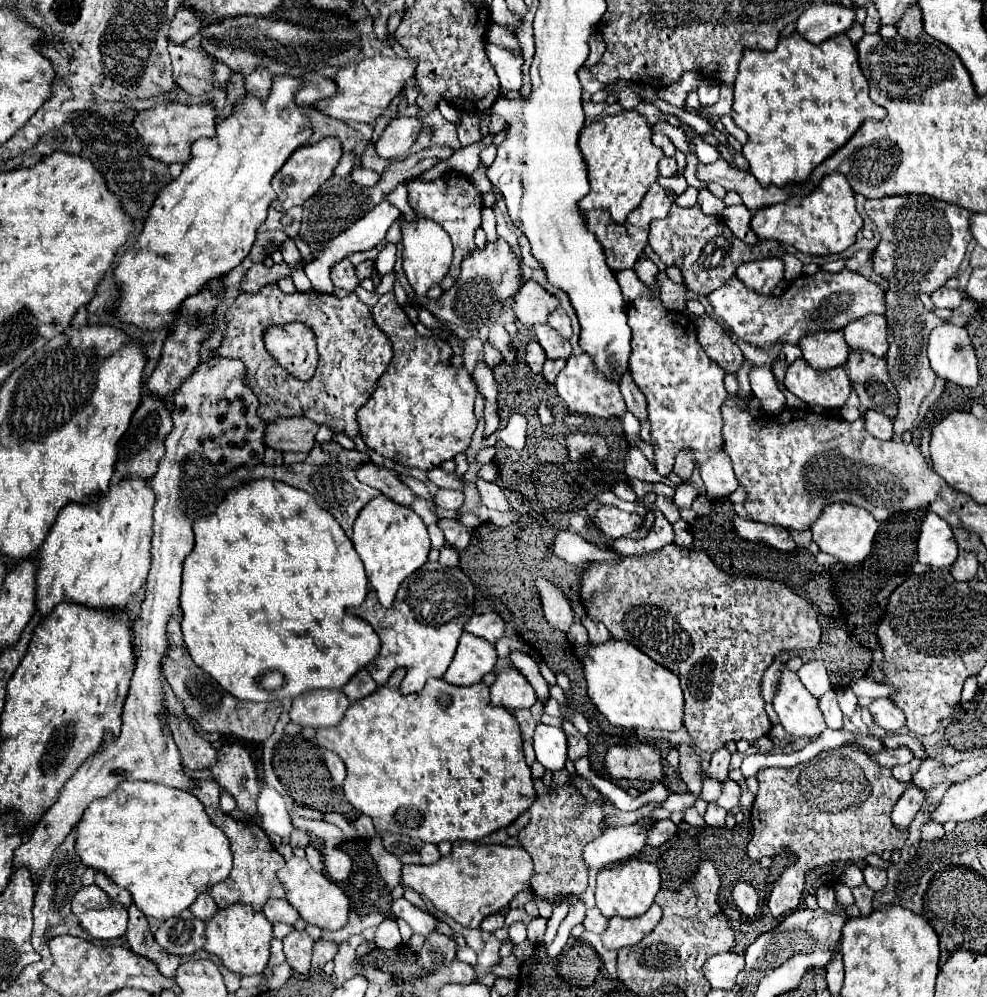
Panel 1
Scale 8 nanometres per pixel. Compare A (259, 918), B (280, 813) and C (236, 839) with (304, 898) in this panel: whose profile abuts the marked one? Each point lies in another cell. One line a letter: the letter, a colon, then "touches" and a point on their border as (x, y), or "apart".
A: apart
B: apart
C: touches (279, 881)

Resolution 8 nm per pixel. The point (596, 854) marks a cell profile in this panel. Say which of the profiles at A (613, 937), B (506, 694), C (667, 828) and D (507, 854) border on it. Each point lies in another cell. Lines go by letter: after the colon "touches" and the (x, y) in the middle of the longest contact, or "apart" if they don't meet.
A: apart
B: apart
C: touches (649, 832)
D: apart

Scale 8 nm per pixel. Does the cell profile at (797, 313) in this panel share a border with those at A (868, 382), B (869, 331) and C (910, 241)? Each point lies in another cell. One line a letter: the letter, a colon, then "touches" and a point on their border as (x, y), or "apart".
A: apart
B: touches (862, 317)
C: touches (885, 303)

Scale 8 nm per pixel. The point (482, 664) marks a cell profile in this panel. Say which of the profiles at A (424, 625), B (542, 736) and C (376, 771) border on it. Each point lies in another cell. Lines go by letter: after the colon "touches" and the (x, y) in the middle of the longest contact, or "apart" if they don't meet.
A: touches (453, 655)
B: apart
C: touches (459, 685)

